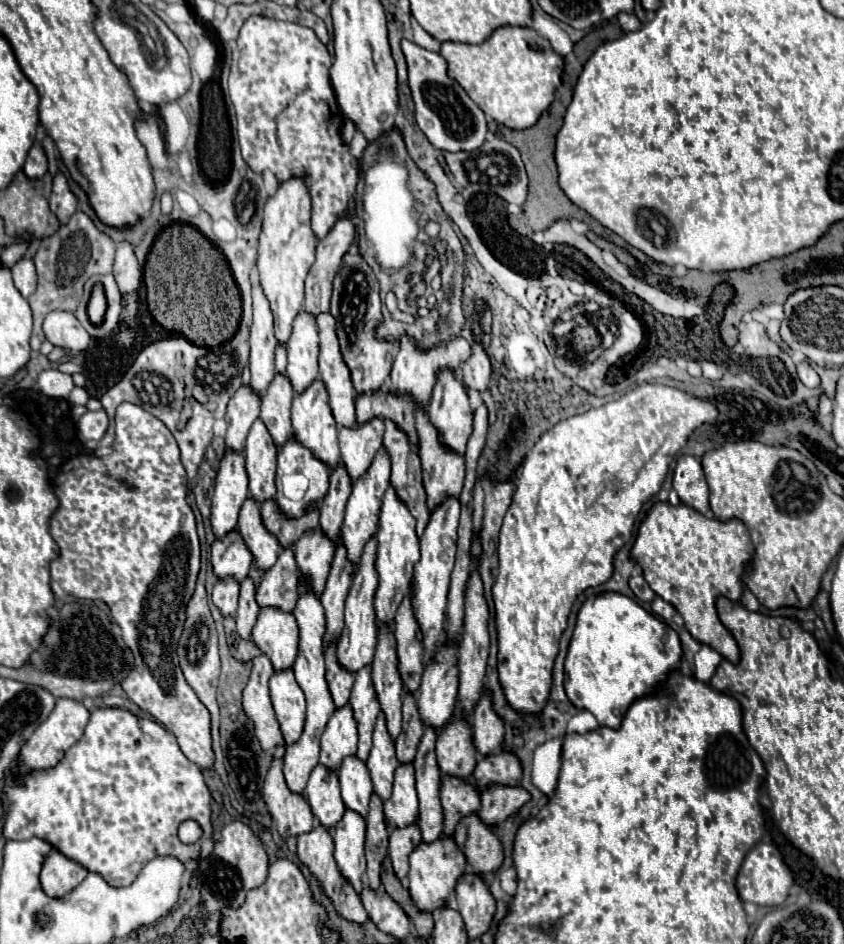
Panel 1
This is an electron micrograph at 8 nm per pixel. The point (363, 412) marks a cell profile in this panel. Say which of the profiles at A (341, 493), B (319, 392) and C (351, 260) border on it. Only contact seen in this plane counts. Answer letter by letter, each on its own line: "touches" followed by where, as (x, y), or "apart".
A: apart
B: apart
C: touches (370, 390)

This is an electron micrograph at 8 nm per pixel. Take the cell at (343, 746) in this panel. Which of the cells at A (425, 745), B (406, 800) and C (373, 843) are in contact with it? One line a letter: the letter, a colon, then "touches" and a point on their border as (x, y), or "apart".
A: apart
B: apart
C: apart

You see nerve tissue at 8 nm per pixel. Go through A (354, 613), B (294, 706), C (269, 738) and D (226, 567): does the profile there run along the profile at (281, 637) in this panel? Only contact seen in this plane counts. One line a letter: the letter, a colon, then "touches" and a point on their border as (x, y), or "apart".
A: apart
B: touches (283, 667)
C: touches (269, 658)
D: apart

